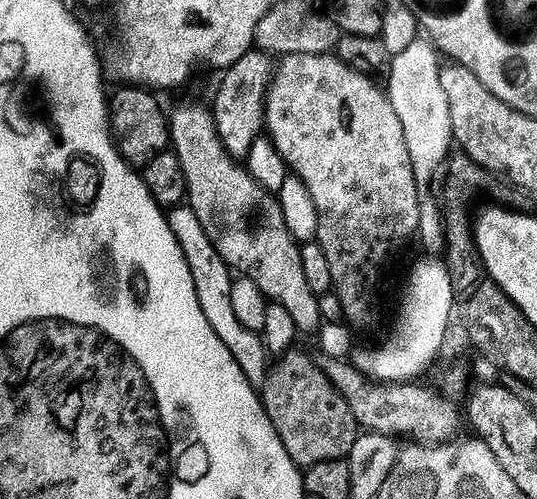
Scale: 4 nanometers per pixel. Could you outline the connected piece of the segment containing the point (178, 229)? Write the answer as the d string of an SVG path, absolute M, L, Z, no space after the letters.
M180 203L172 208L168 208L165 213L167 222L171 225L173 235L177 243L183 248L183 258L187 261L187 266L193 279L193 287L197 295L197 303L217 339L225 343L229 355L241 367L245 379L249 384L259 387L267 380L269 372L269 354L263 345L263 338L256 330L249 329L237 319L233 312L233 303L229 300L229 291L233 280L232 270L223 262L221 255L213 247L213 243L205 235L201 223L195 218L195 213L191 210L190 204Z

